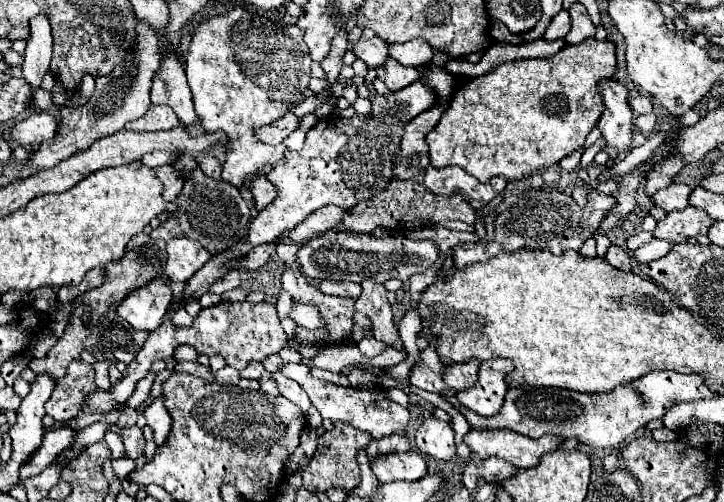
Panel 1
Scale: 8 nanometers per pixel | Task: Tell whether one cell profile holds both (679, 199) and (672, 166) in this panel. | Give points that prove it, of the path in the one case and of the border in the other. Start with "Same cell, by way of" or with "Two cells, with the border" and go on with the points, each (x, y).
Two cells, with the border (654, 204), (655, 193), (657, 191), (660, 191), (661, 189), (664, 189), (665, 187), (668, 187), (669, 185), (671, 185), (671, 183), (674, 183)

